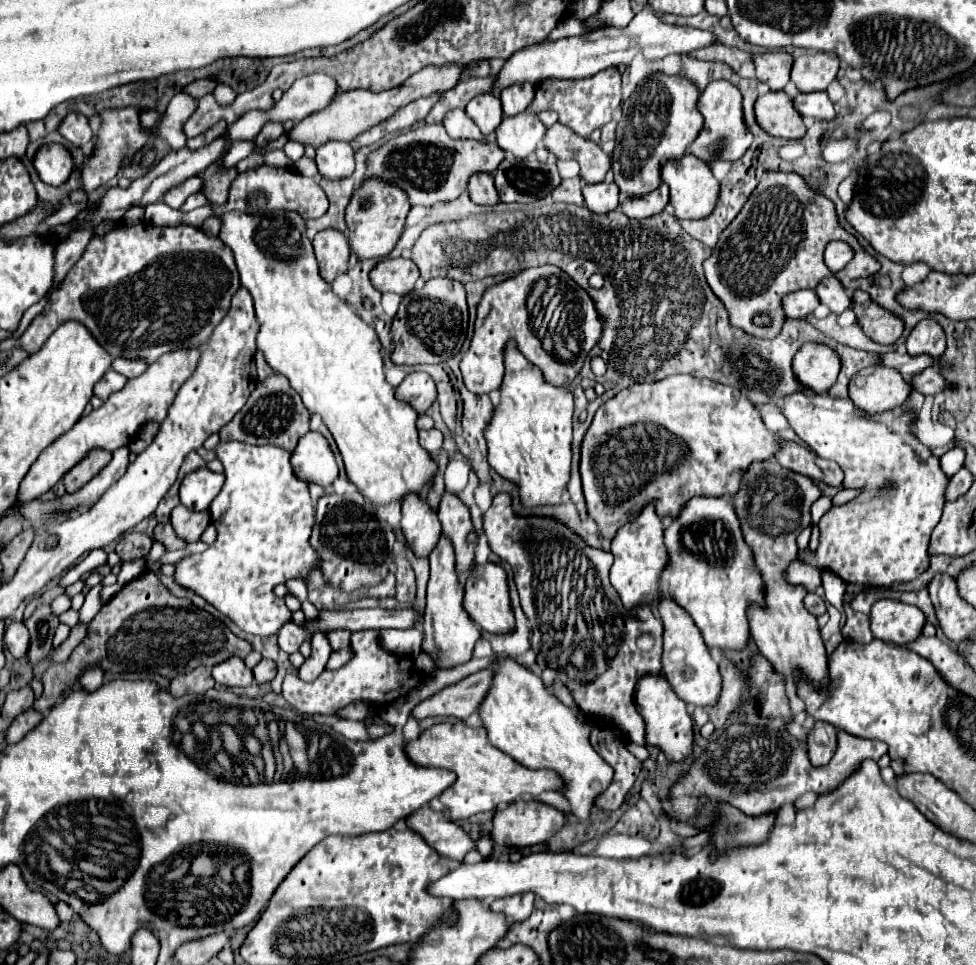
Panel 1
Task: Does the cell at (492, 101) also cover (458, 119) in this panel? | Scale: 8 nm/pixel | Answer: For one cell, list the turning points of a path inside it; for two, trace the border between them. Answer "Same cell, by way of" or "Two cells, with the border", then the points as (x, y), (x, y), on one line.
Two cells, with the border (465, 109), (466, 114), (468, 114), (468, 116), (472, 118), (472, 120), (476, 123), (476, 126), (478, 126), (478, 128), (485, 135), (490, 137)

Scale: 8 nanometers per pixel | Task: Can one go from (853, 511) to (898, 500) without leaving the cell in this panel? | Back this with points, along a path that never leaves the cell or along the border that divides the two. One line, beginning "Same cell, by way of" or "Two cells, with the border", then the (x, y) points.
Same cell, by way of (878, 503)

